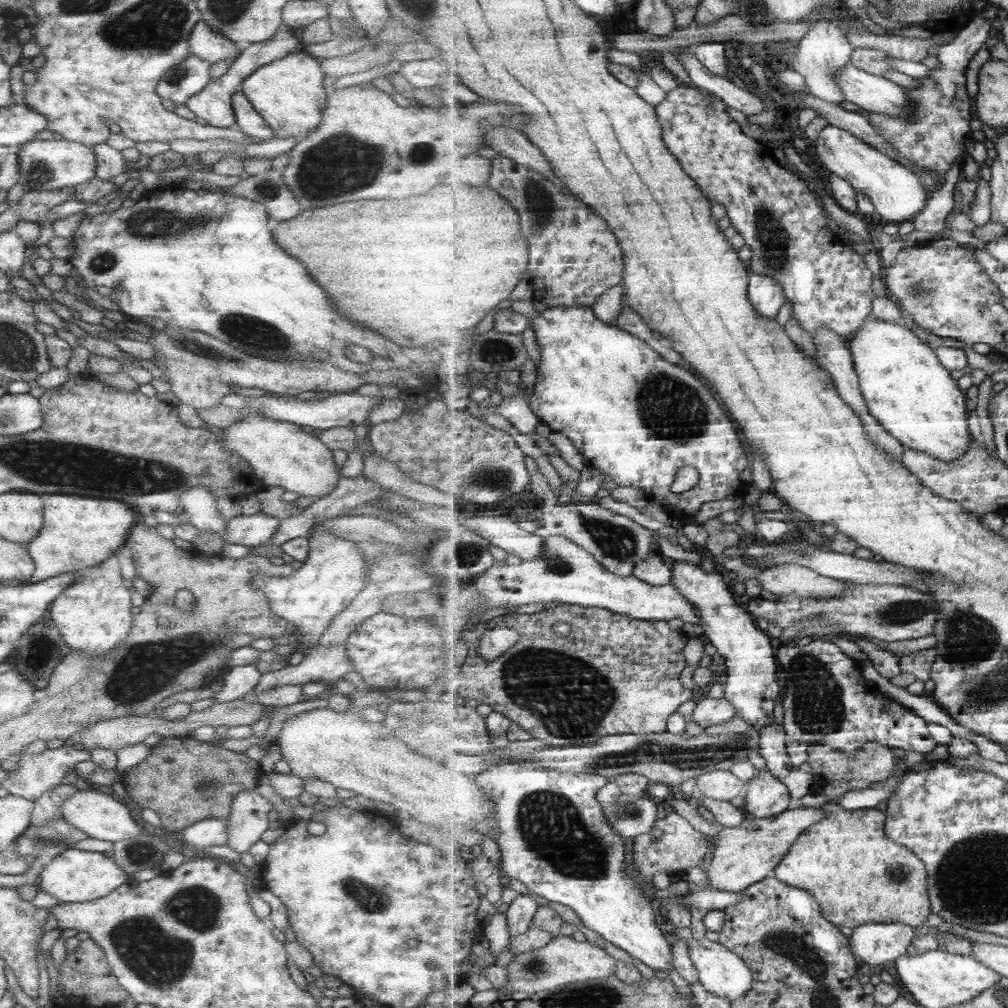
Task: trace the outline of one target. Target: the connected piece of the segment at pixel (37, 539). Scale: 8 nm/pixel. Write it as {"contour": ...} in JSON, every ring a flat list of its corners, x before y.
{"contour":[[60,493,41,495,42,525,39,532,23,547,34,564,31,582,66,572,81,571,115,554,140,511,118,500,99,500]]}

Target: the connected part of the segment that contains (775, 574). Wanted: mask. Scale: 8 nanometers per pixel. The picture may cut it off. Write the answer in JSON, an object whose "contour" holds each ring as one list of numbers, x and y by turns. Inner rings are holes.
{"contour":[[795,563,761,568,754,579,761,583,763,589,777,596,801,598,833,598,840,596,848,586,848,581,823,576,808,566]]}

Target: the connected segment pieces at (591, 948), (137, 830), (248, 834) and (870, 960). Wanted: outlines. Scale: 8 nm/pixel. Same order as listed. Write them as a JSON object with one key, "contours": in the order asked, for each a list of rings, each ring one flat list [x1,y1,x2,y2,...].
{"contours":[[[558,935,543,948,516,955,507,967,508,981,501,994,513,992,538,993,573,982,605,979,615,975,617,960,603,948,589,941,578,942,571,935]],[[94,790,75,791,67,795,59,805,60,817,69,823,72,828,79,830,88,838,103,840,111,844,119,840,139,836,143,832,141,826,137,825,133,820,129,810,127,804,114,800,111,795]],[[242,790,238,792,231,801,230,811,226,818,227,826,227,848,231,848,235,854,243,854,251,845,260,840,261,834,268,829,267,814,273,810,269,800,259,796,254,790]],[[869,924,857,927,850,936,852,950,860,961,861,967,881,966,885,962,894,962,908,954,908,948,915,940,915,926,907,924]]]}

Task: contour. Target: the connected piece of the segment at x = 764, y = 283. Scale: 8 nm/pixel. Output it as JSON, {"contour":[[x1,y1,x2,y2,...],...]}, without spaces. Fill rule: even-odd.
{"contour":[[751,273,748,295,761,316,766,316,766,318,775,318,779,314,779,310,785,306,784,289,777,278]]}

